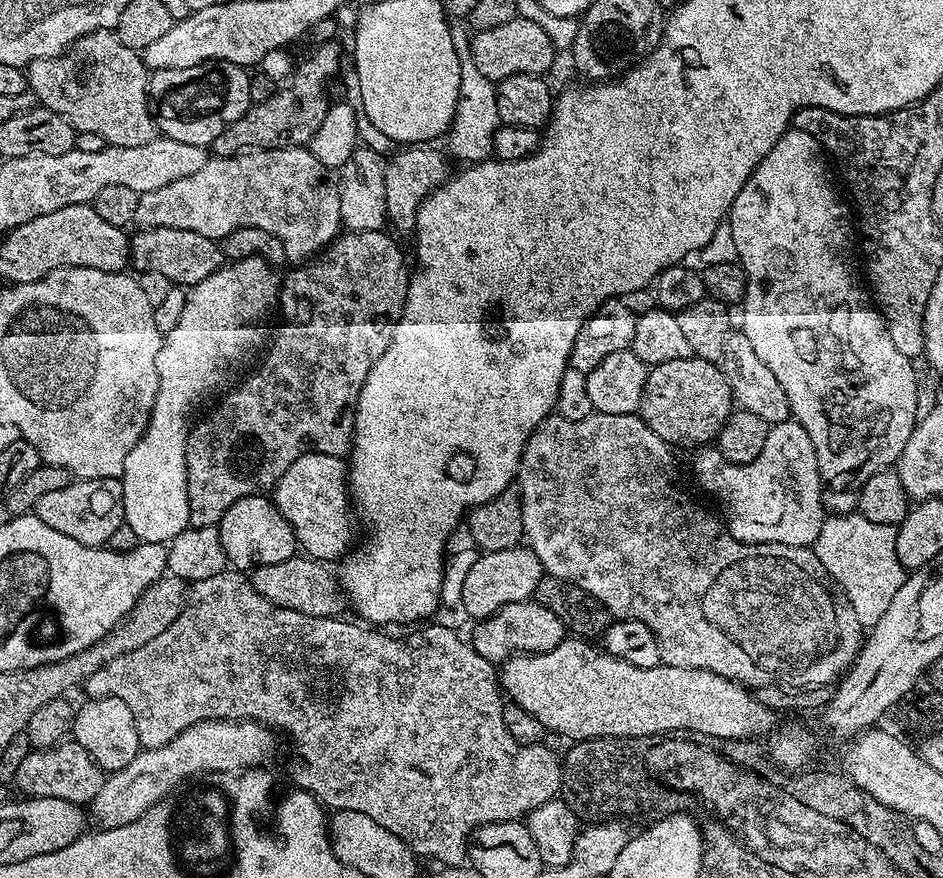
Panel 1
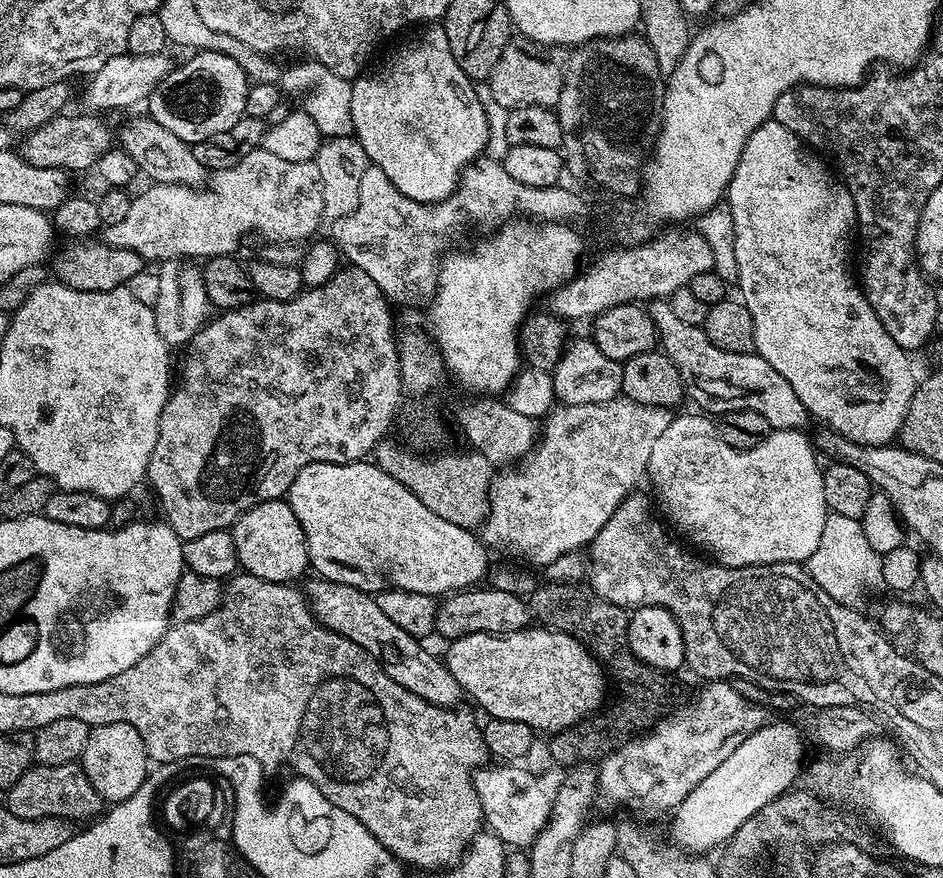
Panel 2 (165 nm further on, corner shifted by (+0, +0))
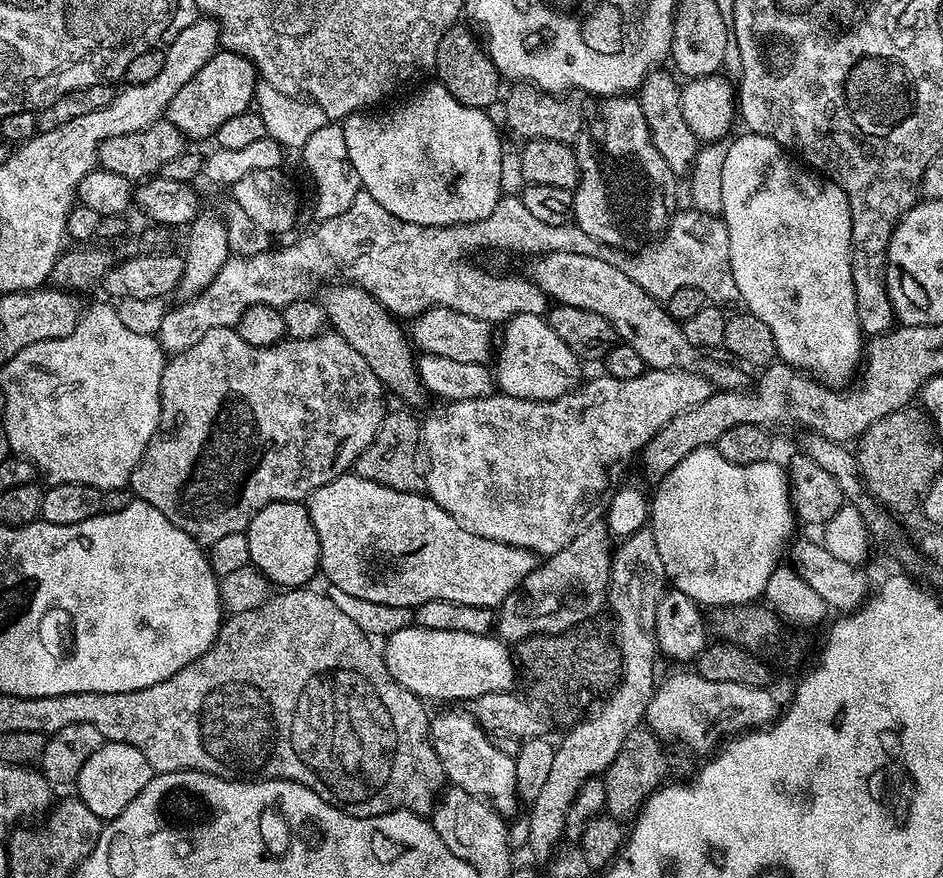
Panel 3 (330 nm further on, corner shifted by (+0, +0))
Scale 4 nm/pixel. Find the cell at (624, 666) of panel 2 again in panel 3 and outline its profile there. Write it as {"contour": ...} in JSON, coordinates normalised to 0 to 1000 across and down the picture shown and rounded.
{"contour":[[[629,704],[596,722],[563,724],[549,735],[550,755],[554,761],[556,755],[557,763],[565,770],[563,792],[573,793],[574,803],[582,802],[591,822],[597,827],[618,820],[625,808],[653,782],[660,769],[657,738],[653,735],[651,715],[642,706]]]}

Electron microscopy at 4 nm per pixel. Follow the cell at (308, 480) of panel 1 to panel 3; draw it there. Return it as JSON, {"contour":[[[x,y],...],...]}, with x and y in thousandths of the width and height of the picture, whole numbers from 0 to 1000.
{"contour":[[[366,540],[346,549],[346,554],[337,554],[324,571],[324,577],[329,585],[329,595],[333,595],[333,604],[337,608],[339,618],[339,645],[341,656],[345,656],[347,664],[358,669],[372,680],[386,681],[391,686],[404,687],[410,690],[424,690],[440,695],[448,686],[457,683],[472,683],[473,686],[486,686],[490,690],[507,690],[508,692],[529,694],[530,687],[551,667],[551,664],[571,645],[571,638],[565,630],[559,629],[557,624],[541,622],[532,617],[524,617],[520,613],[511,613],[498,608],[469,576],[464,576],[453,563],[440,560],[423,560],[414,554],[405,554],[401,549],[392,549],[388,544],[376,540]]]}

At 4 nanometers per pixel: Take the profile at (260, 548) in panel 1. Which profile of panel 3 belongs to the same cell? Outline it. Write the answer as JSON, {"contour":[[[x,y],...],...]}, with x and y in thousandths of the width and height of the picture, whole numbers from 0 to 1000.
{"contour":[[[313,569],[291,572],[274,581],[263,596],[261,609],[265,617],[265,641],[283,658],[285,666],[301,672],[320,670],[330,666],[340,650],[337,608],[321,573]]]}

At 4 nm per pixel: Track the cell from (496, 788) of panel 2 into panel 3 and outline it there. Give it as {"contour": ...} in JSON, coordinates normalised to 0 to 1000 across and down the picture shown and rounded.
{"contour":[[[471,811],[456,820],[456,842],[471,874],[472,885],[483,896],[517,912],[531,929],[539,932],[549,917],[546,864],[524,854],[517,835],[495,811]]]}

